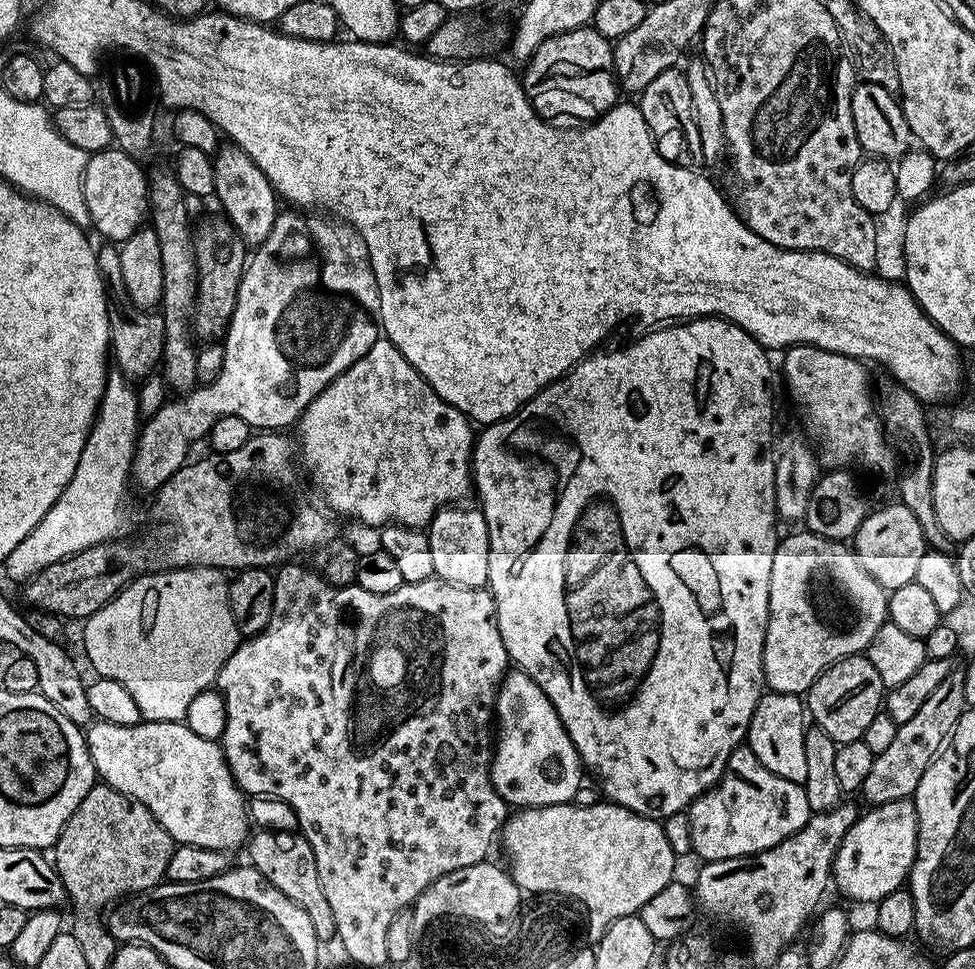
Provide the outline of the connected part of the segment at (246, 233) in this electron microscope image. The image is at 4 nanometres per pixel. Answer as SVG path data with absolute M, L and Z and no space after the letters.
M235 146L221 147L215 153L212 165L214 166L214 200L220 203L223 215L233 230L248 246L259 246L266 242L266 238L278 223L278 197L272 189L272 184L262 174L262 170L246 154Z

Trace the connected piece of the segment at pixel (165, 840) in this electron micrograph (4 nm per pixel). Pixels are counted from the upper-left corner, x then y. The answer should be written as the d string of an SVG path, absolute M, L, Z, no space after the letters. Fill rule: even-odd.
M95 784L90 794L78 802L78 810L70 814L54 845L56 873L64 883L70 904L84 915L77 918L74 927L80 944L93 936L95 925L106 927L103 921L92 917L95 912L103 913L121 898L146 892L165 879L173 847L172 835L142 802L131 800L109 784Z

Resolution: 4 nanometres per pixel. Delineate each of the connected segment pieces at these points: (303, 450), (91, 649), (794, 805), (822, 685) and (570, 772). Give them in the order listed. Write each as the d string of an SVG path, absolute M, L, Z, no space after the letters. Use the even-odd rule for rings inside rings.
M377 338L374 346L370 346L370 350L366 350L366 354L362 354L362 358L358 358L348 369L342 374L338 374L338 378L334 378L324 387L321 392L314 398L314 402L310 402L310 406L306 406L306 410L301 414L298 421L298 429L300 428L300 440L298 439L298 452L302 457L302 468L305 473L312 475L312 480L316 483L318 491L324 495L323 503L337 517L349 516L352 520L361 520L364 524L369 524L373 530L379 530L385 524L404 524L407 528L427 529L428 524L436 513L442 508L455 505L463 498L467 492L471 493L474 488L472 478L472 445L474 443L473 421L467 416L462 415L454 406L450 406L433 390L426 381L418 374L418 370L414 370L414 366L410 366L410 362L406 362L406 358L387 338Z
M174 568L139 576L126 585L102 610L83 621L84 652L88 660L106 680L122 682L138 702L138 710L145 721L183 721L190 710L190 702L198 694L215 685L216 675L234 654L242 637L228 601L229 581L219 568Z
M746 746L733 750L726 762L723 774L719 782L708 792L698 797L695 802L687 808L690 818L690 838L692 839L692 852L701 856L701 861L725 860L726 858L742 858L743 856L757 856L762 850L770 850L778 846L790 834L802 830L806 826L808 817L812 815L810 802L806 802L806 790L803 784L795 784L786 778L778 778Z
M867 655L847 656L835 660L818 679L810 685L806 693L806 712L814 719L815 727L826 730L834 738L837 746L846 742L863 740L866 726L874 719L874 714L882 711L886 689L878 670L869 662Z
M509 671L500 681L500 688L496 692L494 716L498 721L498 735L494 740L492 754L492 785L494 790L498 790L500 797L516 810L571 802L574 794L582 787L580 755L574 742L570 742L570 734L566 734L562 726L562 718L558 718L558 710L554 710L550 698L542 694L542 686L538 686L534 678L522 671Z

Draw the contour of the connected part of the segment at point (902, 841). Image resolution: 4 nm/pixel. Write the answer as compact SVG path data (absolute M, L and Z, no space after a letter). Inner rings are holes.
M909 798L869 807L857 815L854 826L846 830L832 863L832 880L844 896L860 904L869 902L869 896L879 898L901 887L912 873L918 842L918 814L916 801Z

